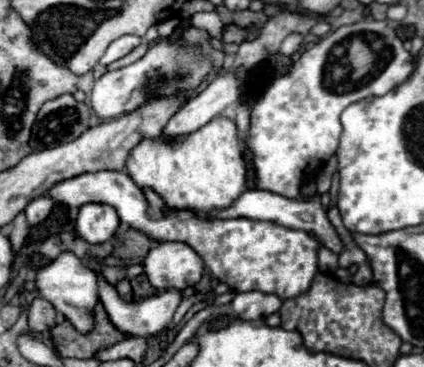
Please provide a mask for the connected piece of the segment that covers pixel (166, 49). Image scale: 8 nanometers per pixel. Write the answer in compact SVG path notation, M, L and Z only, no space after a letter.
M163 38L157 44L151 44L149 52L135 64L115 72L105 72L93 86L91 108L99 118L111 120L121 114L133 112L153 96L169 96L185 90L195 90L209 72L211 62L197 48L181 50L179 42L169 42L167 38Z

